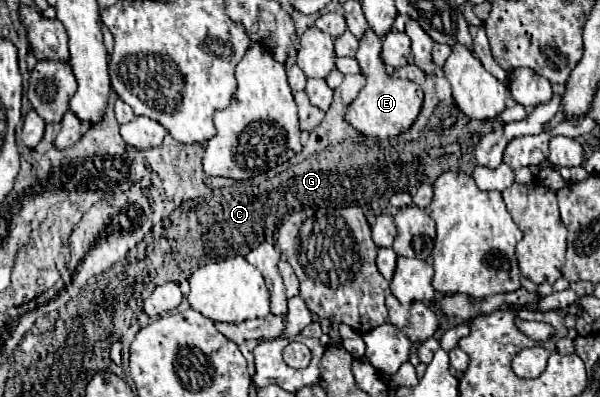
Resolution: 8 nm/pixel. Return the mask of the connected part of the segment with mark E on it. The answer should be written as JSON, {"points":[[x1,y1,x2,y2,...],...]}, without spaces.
{"points":[[372,29,364,33,360,39,360,47,356,51,356,61,360,65,362,75,366,77,366,85,360,89,358,97,350,103,346,111,346,121,368,139,388,139,398,137,406,133,414,121,418,119,418,113,422,109,422,89,420,85,412,83,410,79,396,79,386,73,386,65,380,57,382,41,376,37]]}

